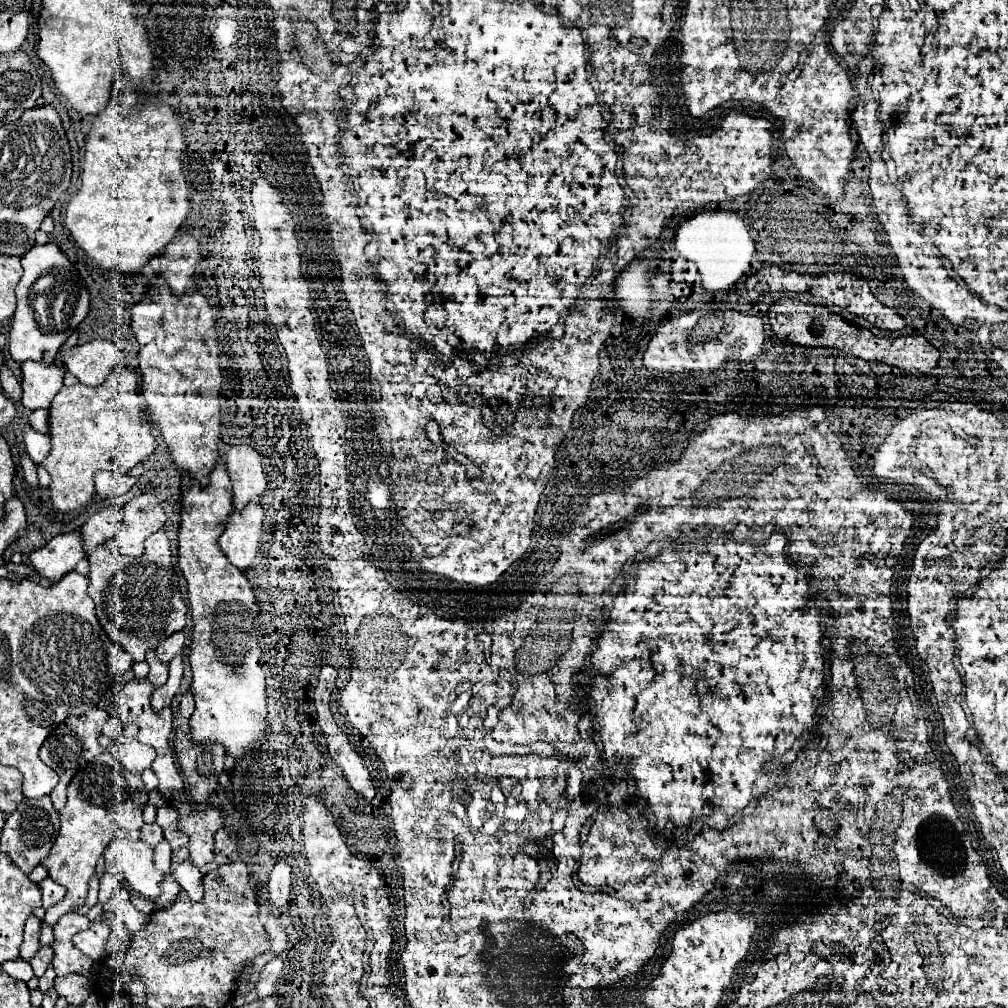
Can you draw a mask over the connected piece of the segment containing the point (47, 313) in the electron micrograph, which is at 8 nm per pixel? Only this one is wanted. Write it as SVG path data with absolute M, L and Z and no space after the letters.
M35 245L21 257L23 277L15 287L17 311L9 329L9 355L13 361L39 361L51 365L59 347L77 329L89 311L89 293L77 269L63 251L53 245Z

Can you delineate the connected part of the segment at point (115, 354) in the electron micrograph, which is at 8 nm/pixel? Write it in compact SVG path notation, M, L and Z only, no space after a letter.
M97 339L73 347L71 355L65 357L65 367L83 385L101 385L105 377L121 365L121 361L123 353L113 341Z

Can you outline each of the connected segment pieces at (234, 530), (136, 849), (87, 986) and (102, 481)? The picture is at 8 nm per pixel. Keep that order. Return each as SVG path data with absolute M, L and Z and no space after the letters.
M245 503L241 511L229 515L219 547L237 569L251 575L257 571L257 539L261 539L261 503Z
M113 839L105 853L105 863L117 865L135 893L155 899L159 897L159 881L163 879L163 873L155 871L151 857L153 849L143 841Z
M69 973L65 977L55 979L55 989L61 997L65 997L71 1005L83 1005L85 999L93 991L93 983L89 977L79 973Z
M99 471L95 475L95 489L97 489L97 495L101 495L103 499L121 497L133 485L135 485L135 479L131 475L119 475L119 473L111 473L111 471Z

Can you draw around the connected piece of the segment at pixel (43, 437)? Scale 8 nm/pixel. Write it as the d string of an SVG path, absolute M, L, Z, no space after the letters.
M25 425L23 441L25 441L25 449L27 449L29 457L35 463L41 463L47 457L47 453L49 453L49 435L47 433L41 433L41 431L33 429L31 425Z

